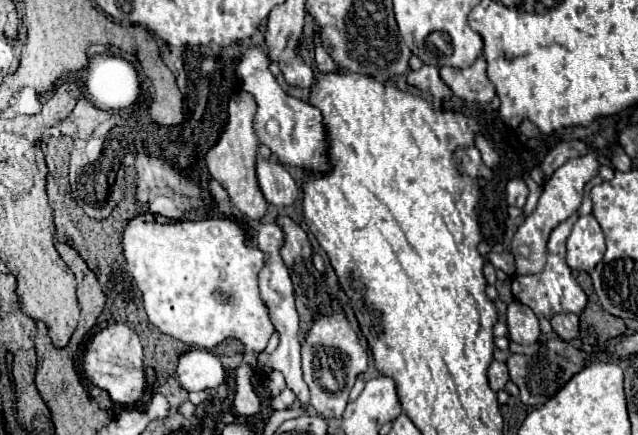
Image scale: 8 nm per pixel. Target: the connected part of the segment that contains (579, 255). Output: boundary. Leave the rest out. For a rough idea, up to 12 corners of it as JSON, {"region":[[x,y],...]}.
{"region":[[596,217],[574,223],[566,243],[572,269],[592,271],[604,255]]}

